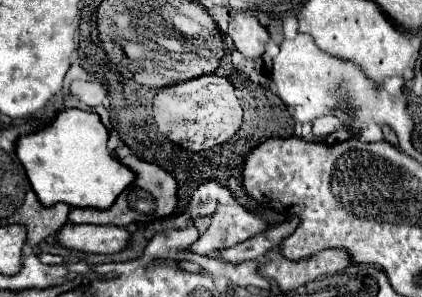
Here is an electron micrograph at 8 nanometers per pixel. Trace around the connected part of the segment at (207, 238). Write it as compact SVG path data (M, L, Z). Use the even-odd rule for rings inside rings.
M237 203L219 205L209 221L209 227L201 233L201 237L193 243L189 251L209 255L213 251L221 251L245 239L251 239L253 235L265 231L267 227L269 227L267 219L247 211Z

